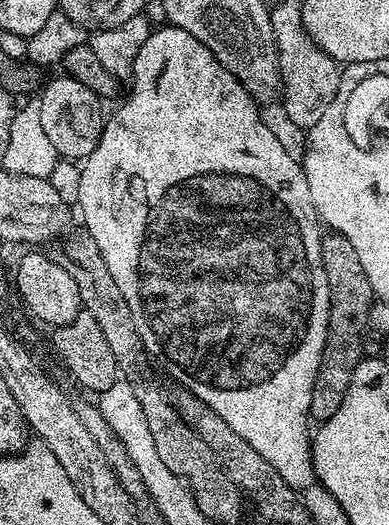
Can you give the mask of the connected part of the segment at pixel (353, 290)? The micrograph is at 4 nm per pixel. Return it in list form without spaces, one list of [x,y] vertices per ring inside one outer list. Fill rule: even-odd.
[[[327,233],[321,238],[321,261],[325,269],[325,281],[329,285],[329,321],[327,322],[327,340],[323,356],[313,381],[310,418],[322,421],[333,417],[345,401],[345,389],[353,381],[353,369],[357,369],[360,359],[364,358],[363,336],[368,330],[367,318],[373,302],[373,292],[353,245],[344,235]]]

